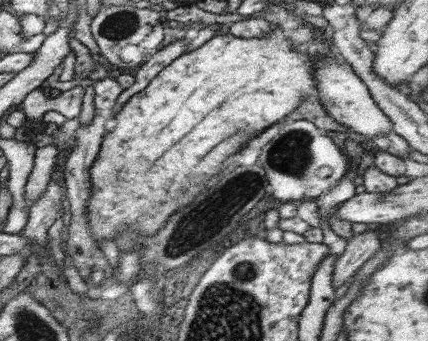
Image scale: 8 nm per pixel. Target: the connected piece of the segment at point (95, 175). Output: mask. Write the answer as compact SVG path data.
M275 26L274 28L269 28L262 36L259 36L258 38L240 38L235 37L234 35L231 35L229 33L224 35L216 35L211 37L211 39L208 39L203 45L200 45L197 47L197 49L192 49L191 51L185 52L181 54L179 57L176 57L171 63L168 63L165 67L161 68L161 71L155 76L155 78L151 79L151 82L143 88L141 91L138 91L135 93L135 95L132 95L129 97L129 99L126 99L126 102L119 108L119 111L114 115L115 118L115 126L108 131L107 133L104 132L102 135L102 140L99 146L99 151L97 152L97 155L95 156L95 159L93 160L93 163L91 164L91 167L88 169L89 174L89 183L90 183L90 194L87 198L86 203L86 224L88 225L89 231L91 232L91 237L96 241L97 246L99 246L100 250L100 243L104 239L109 239L109 241L113 241L113 238L115 235L117 236L119 233L123 231L129 231L129 232L135 232L138 235L142 235L143 233L148 233L148 235L151 235L151 233L157 233L159 231L164 223L168 220L167 217L169 215L173 215L178 209L181 209L183 205L187 205L199 191L203 191L207 185L205 185L205 179L215 179L215 175L217 175L217 171L223 167L223 161L227 159L227 157L231 157L231 155L235 155L239 149L243 149L245 147L245 143L249 141L249 139L252 139L252 137L256 137L256 135L263 132L267 127L269 127L271 124L275 124L276 122L279 122L283 120L283 117L286 116L288 113L291 113L305 97L307 97L307 89L315 88L315 79L313 79L314 76L314 69L316 67L316 59L311 55L308 54L308 51L303 50L304 47L302 47L301 50L296 50L296 47L292 44L293 39L291 39L291 42L285 38L285 33L281 28L278 28Z

